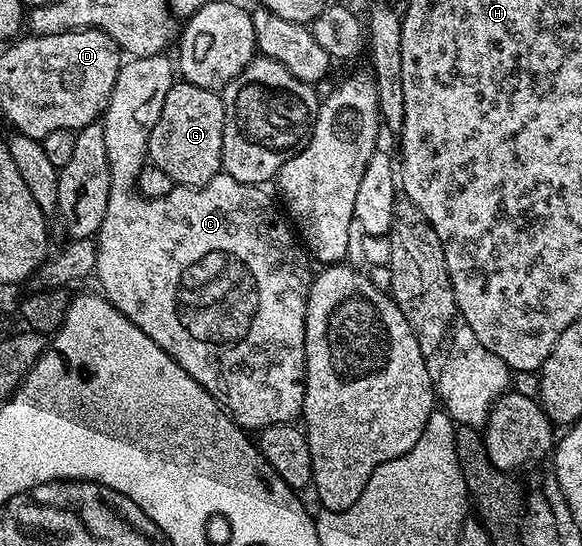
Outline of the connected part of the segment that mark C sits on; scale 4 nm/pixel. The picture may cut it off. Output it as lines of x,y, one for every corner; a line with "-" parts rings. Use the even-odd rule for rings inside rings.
166,54
153,57
128,58
120,66
119,76
113,85
113,93
109,97
109,105
104,109
101,122
105,129
105,151
109,153
109,173
111,174
111,192
109,193
109,205
105,209
105,217
99,226
97,236
97,261
93,272
94,278
99,278
98,290
104,299
117,308
133,325
141,329
193,381
197,381
215,400
219,406
228,412
236,425
251,433
258,433
269,425
278,423
295,423
303,414
303,398
307,388
307,358
305,357
305,317
307,316
307,298
311,292
311,280
313,278
313,260
304,244
297,238
292,224
285,218
284,212
275,208
275,203
263,192
262,186
253,183
242,183
225,173
214,175
204,186
181,187
176,186
165,197
145,197
139,192
137,180
144,162
147,159
147,142
151,127
161,117
161,105
165,105
165,96
169,89
177,81
177,71
167,60

